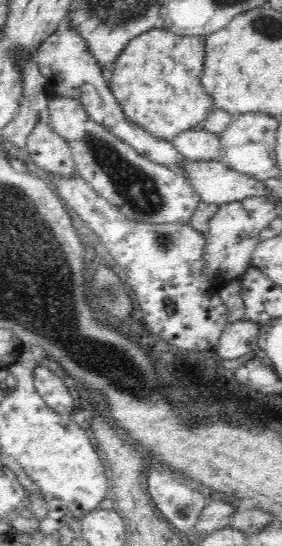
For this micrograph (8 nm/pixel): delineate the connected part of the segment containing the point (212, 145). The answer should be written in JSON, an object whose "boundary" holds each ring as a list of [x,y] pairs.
{"boundary":[[[200,127],[184,130],[173,138],[173,145],[188,161],[213,161],[220,156],[220,137]]]}

